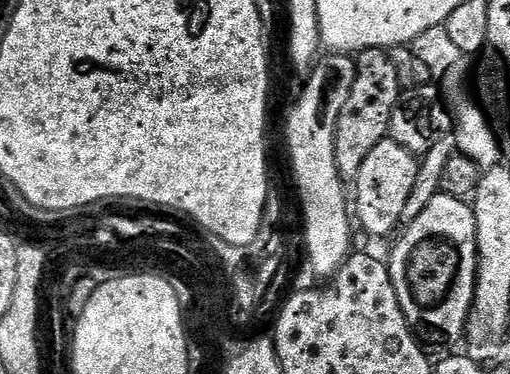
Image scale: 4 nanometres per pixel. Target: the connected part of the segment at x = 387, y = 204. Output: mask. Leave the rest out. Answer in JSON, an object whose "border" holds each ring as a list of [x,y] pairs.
{"border":[[[391,137],[374,145],[374,149],[370,149],[370,157],[362,161],[362,169],[358,169],[358,177],[354,181],[356,187],[354,215],[358,223],[360,218],[366,234],[388,235],[392,230],[397,229],[402,209],[405,208],[418,178],[419,167],[417,156],[402,149],[402,145],[398,145]]]}

